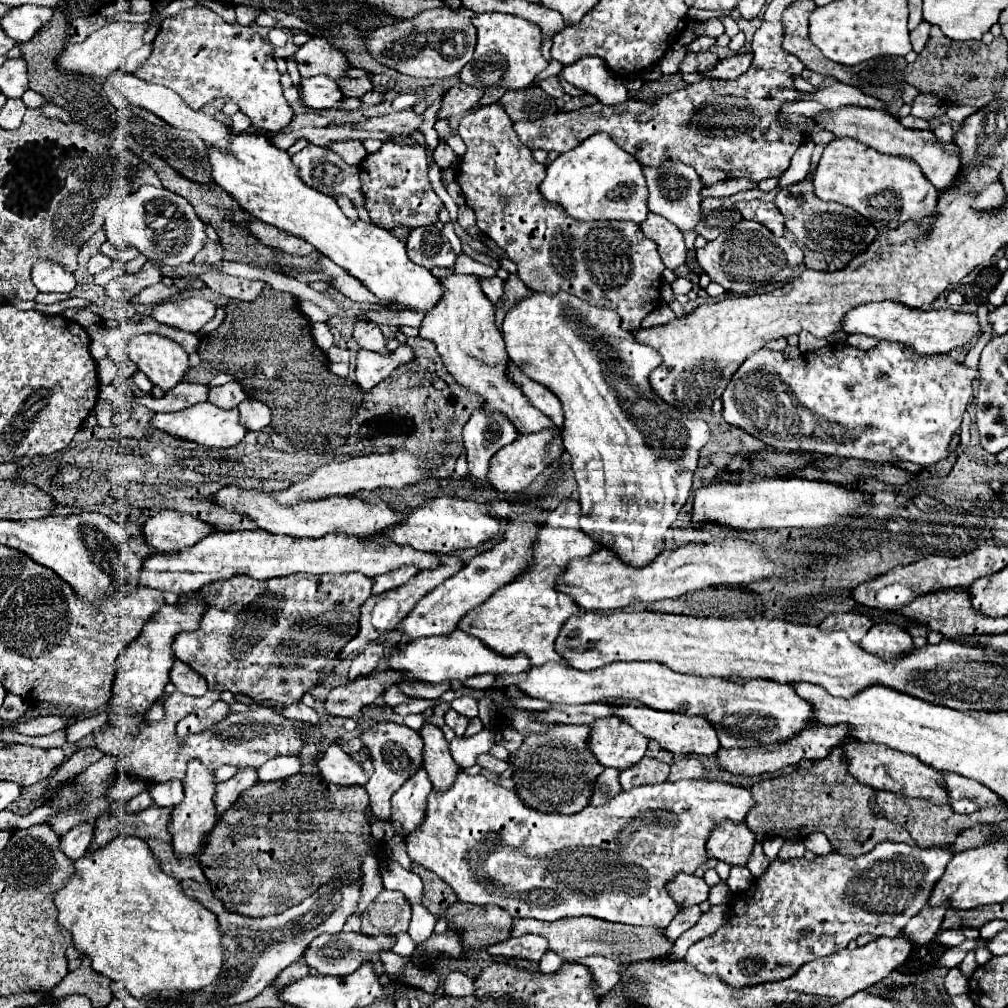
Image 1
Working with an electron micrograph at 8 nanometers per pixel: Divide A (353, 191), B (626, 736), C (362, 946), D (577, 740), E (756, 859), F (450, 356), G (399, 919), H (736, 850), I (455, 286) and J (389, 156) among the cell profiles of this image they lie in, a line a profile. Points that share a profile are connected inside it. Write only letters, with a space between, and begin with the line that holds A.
A
B
C
D
E
F I
G
H
J

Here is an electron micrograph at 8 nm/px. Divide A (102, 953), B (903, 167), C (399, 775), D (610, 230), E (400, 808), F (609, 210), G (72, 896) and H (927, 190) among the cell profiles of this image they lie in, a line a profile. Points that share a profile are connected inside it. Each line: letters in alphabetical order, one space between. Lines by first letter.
A G
B H
C
D
E
F

